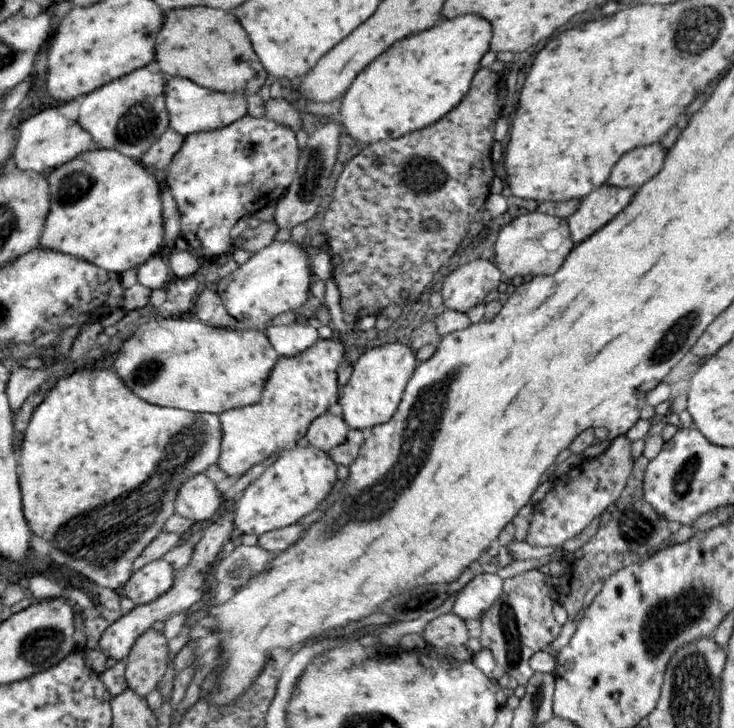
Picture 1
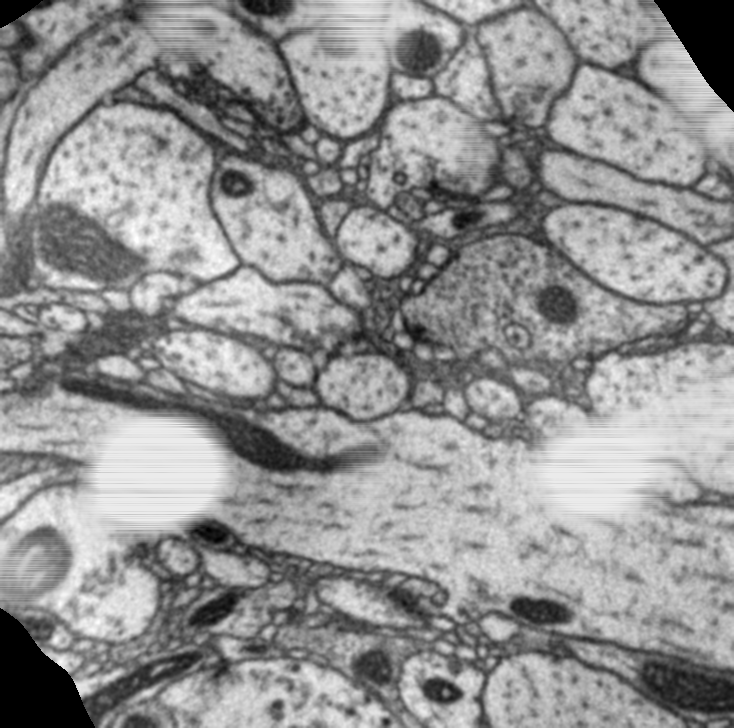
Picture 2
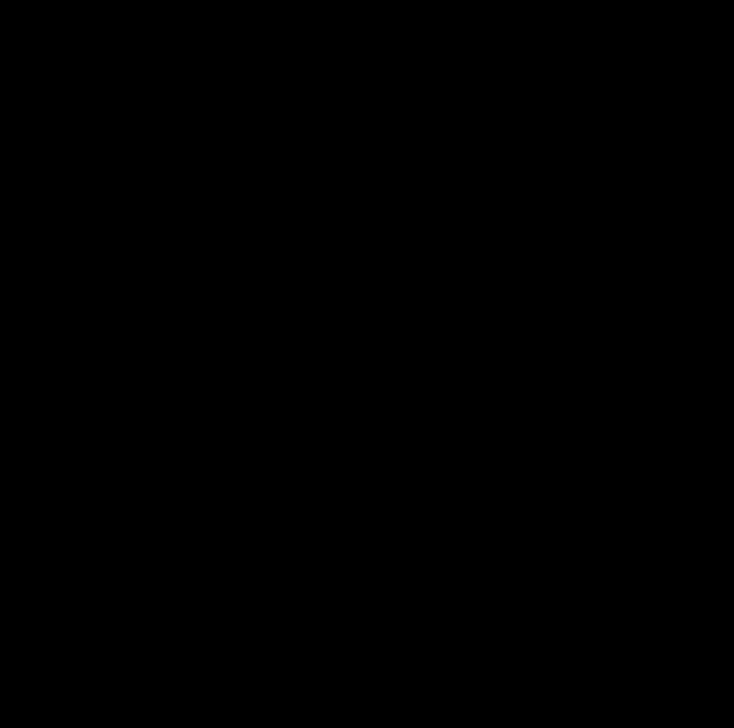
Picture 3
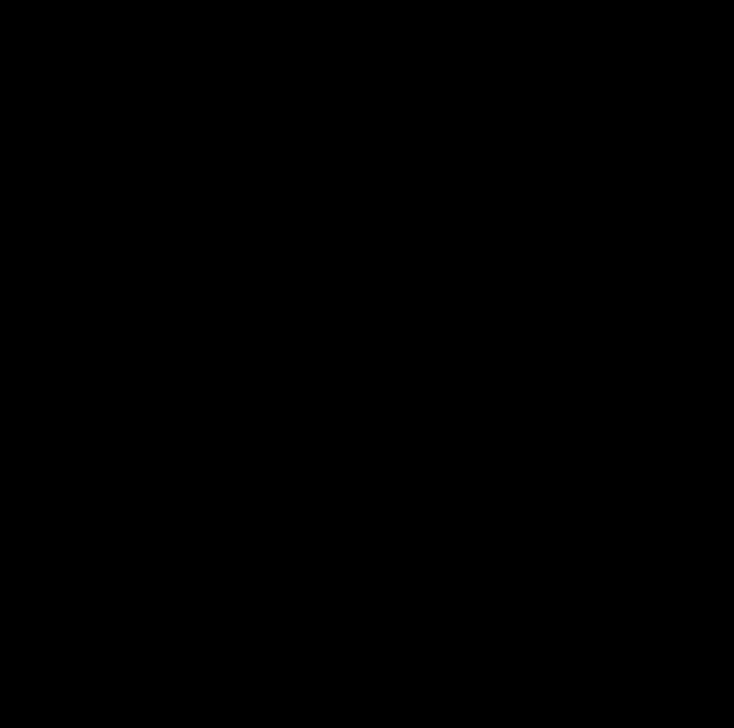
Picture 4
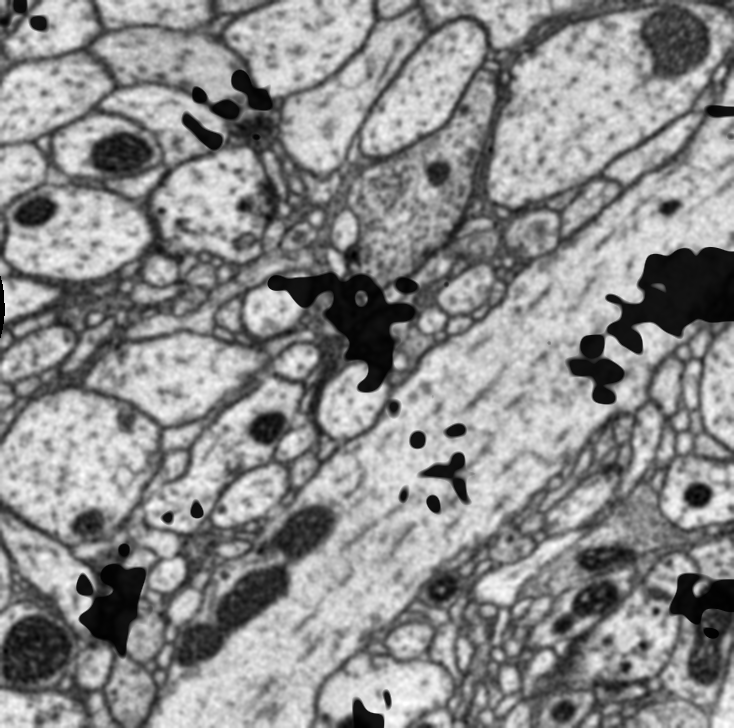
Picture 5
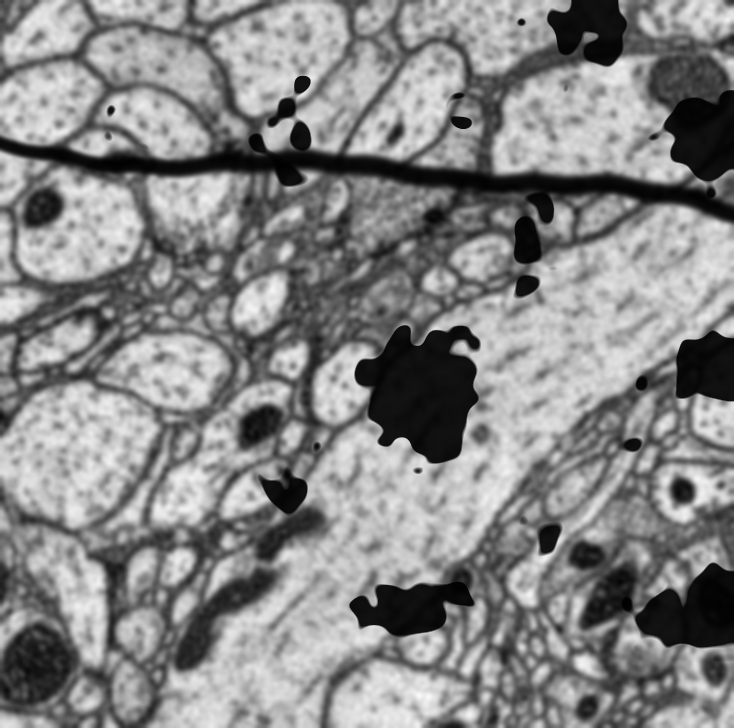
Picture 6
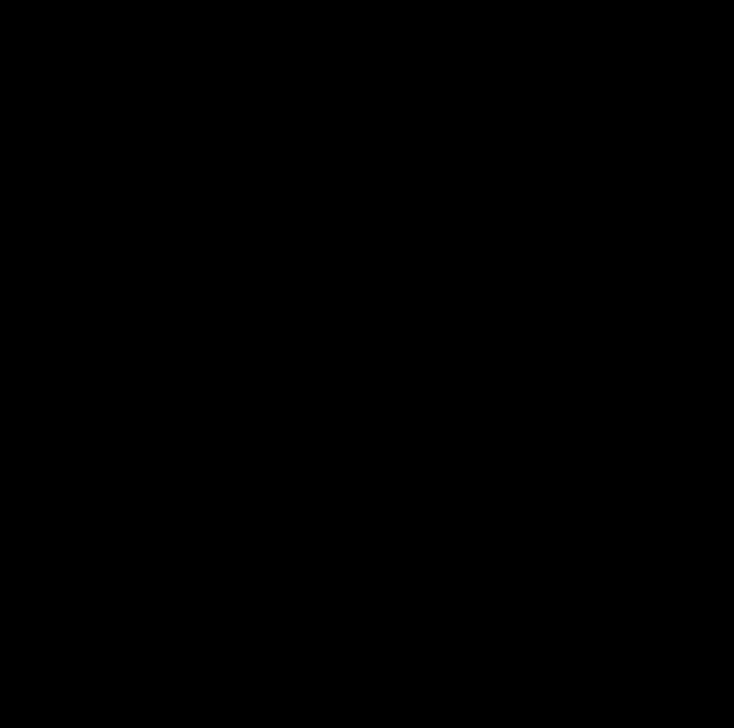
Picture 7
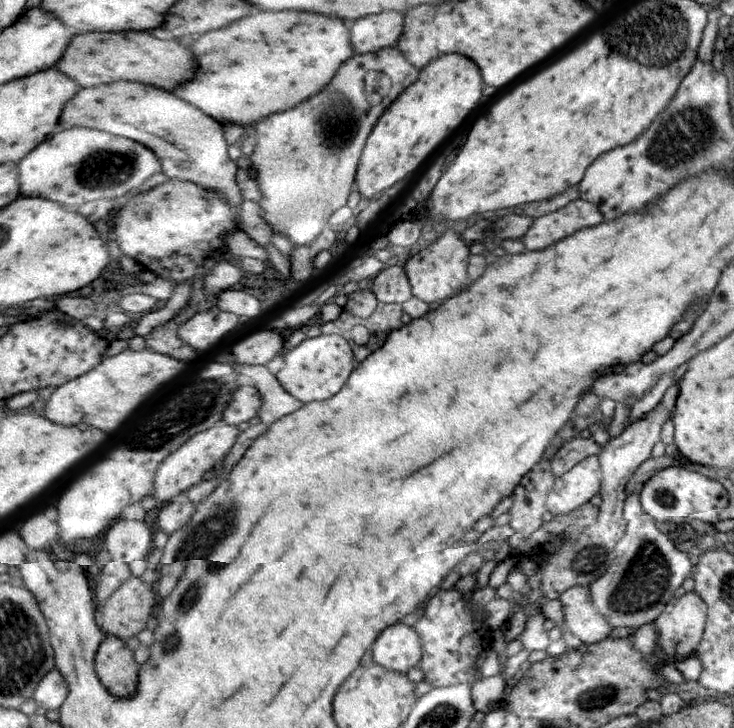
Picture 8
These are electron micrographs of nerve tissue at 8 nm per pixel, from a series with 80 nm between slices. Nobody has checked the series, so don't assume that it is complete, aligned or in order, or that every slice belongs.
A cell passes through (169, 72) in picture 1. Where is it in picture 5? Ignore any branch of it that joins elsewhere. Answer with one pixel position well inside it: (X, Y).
(198, 64)

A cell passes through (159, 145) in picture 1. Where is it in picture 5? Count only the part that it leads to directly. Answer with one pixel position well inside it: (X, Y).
(139, 187)

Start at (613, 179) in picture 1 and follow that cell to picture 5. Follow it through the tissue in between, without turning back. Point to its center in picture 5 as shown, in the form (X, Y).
(653, 153)

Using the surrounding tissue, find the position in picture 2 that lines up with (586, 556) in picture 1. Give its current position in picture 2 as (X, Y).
(334, 635)

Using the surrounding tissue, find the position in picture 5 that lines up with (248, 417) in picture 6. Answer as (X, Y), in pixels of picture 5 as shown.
(245, 425)

